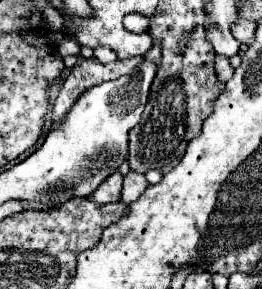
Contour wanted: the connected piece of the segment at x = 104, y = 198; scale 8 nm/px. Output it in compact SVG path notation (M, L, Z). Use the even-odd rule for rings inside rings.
M115 172L113 176L109 176L99 188L97 192L93 192L93 200L97 204L109 204L109 202L119 202L121 200L121 188L123 188L123 176L119 172Z

